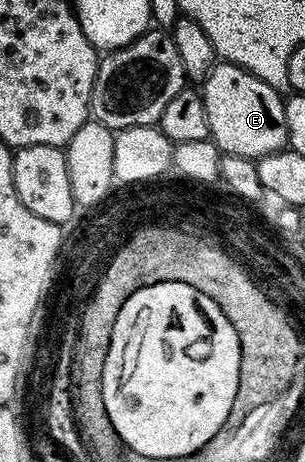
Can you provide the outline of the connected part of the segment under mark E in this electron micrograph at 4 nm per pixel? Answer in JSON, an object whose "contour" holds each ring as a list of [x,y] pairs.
{"contour":[[[216,63],[209,78],[203,81],[201,91],[205,102],[205,114],[209,114],[210,139],[215,141],[220,153],[244,156],[255,162],[261,156],[281,152],[288,147],[284,97],[273,86],[261,82],[261,78],[257,78],[252,72],[247,72],[236,64]]]}

